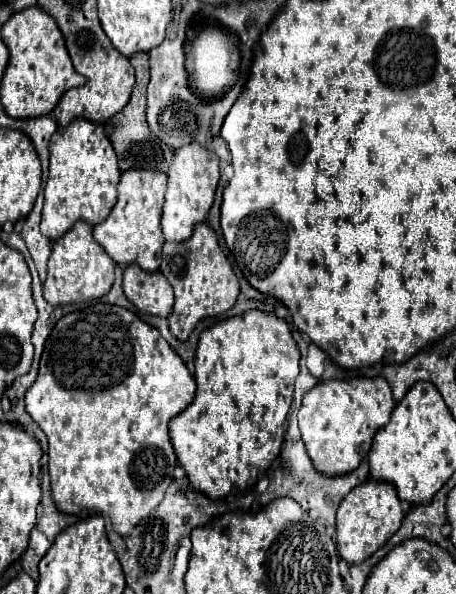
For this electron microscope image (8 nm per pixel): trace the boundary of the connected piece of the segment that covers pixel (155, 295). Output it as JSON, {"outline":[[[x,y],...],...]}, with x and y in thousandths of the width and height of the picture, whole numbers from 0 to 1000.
{"outline":[[[283,446],[270,463],[270,490],[314,527],[371,534],[379,520],[379,487],[349,456],[322,460],[305,446]]]}

